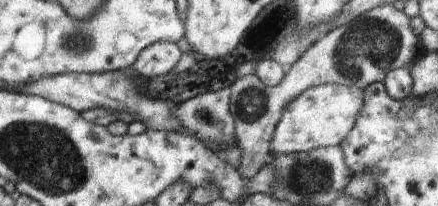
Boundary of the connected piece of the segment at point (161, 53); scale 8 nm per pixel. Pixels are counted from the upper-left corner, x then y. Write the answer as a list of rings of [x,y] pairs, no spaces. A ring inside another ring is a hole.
[[[153,42],[141,51],[132,68],[139,77],[146,76],[153,80],[159,75],[169,74],[177,65],[181,54],[176,42]]]

